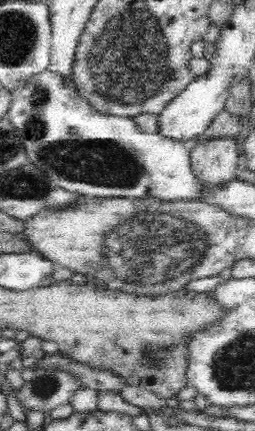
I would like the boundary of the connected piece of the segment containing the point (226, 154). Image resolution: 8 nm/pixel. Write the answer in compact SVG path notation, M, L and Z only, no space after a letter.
M211 138L192 142L189 146L191 169L201 181L226 183L235 177L237 140L234 138Z

